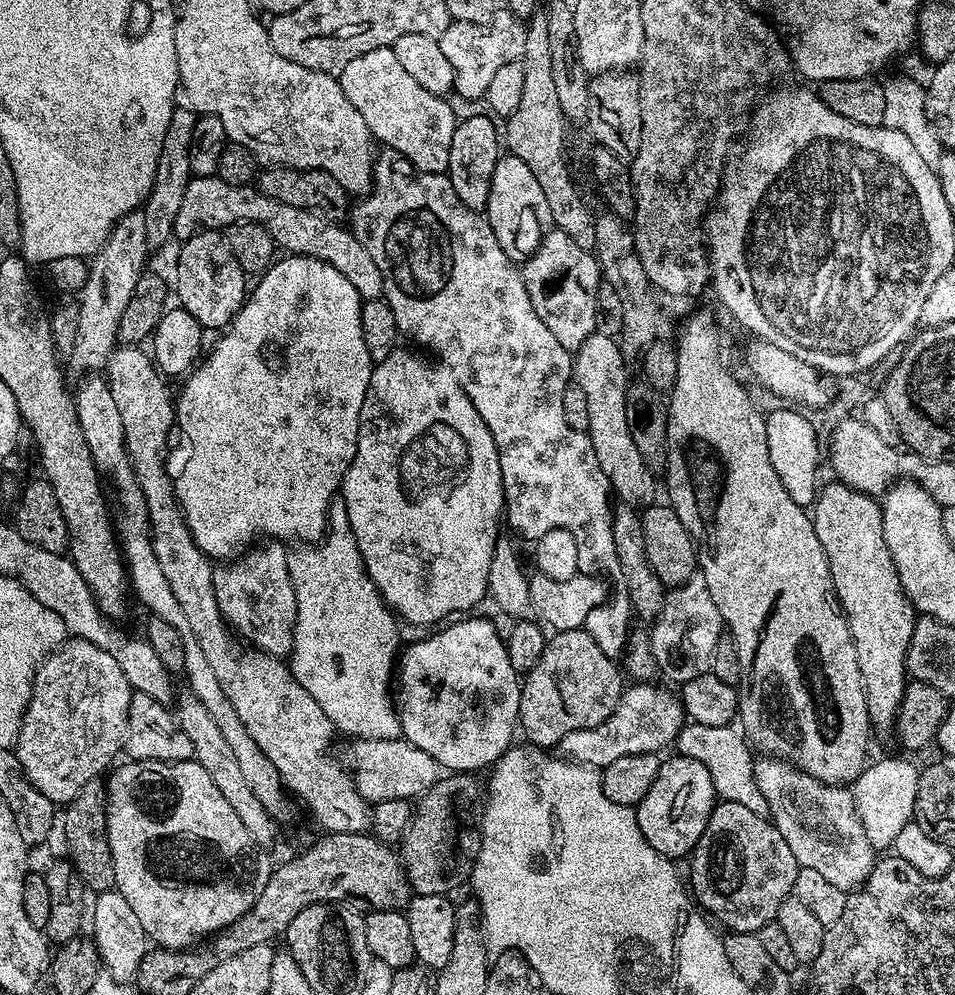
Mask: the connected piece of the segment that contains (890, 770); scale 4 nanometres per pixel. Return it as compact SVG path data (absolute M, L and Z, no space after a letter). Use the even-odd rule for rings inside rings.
M880 760L877 764L869 763L863 774L851 785L850 791L856 803L856 813L873 848L891 849L902 826L913 823L919 777L920 768L912 765L908 760Z

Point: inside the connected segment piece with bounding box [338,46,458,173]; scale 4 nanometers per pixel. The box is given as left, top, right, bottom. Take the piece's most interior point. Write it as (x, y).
(420, 125)

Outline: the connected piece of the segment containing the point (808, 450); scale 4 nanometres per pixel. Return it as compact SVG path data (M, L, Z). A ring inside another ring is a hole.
M792 406L780 407L784 408L776 408L772 413L769 411L766 416L766 442L770 446L770 462L774 462L774 470L778 478L782 478L782 486L786 486L790 498L808 510L815 505L818 495L816 471L820 468L820 444L816 441L816 428L803 416L803 411Z

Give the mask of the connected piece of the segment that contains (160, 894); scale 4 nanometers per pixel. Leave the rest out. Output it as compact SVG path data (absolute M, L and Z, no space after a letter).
M194 758L173 764L165 760L128 760L123 763L117 763L106 776L106 834L110 842L110 858L114 858L115 891L120 892L122 898L126 898L127 904L134 909L138 922L142 922L142 930L153 945L173 950L191 949L203 936L215 937L217 932L229 928L235 920L242 918L242 914L255 906L256 899L262 894L262 890L266 890L268 879L272 877L273 861L268 861L268 856L264 853L267 851L256 843L250 830L242 826L242 818L234 814L234 806L230 806L230 802L222 798L222 793L218 791L218 786L214 786L210 774L206 774L206 770L202 770L202 766Z

